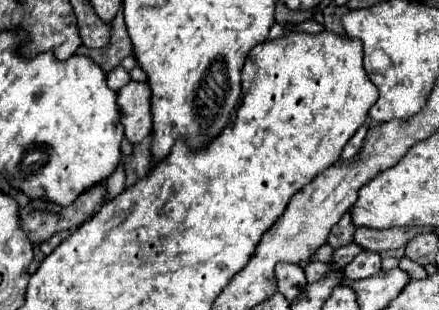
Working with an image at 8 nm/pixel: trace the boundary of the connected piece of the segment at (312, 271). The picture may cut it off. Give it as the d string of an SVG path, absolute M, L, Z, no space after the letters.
M309 261L309 263L305 265L307 283L319 281L319 277L323 277L323 273L327 273L327 263L321 263L321 261Z

